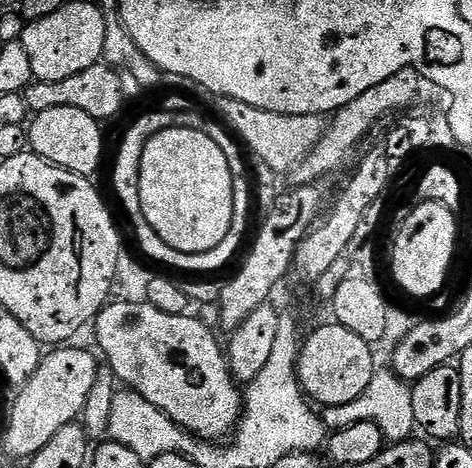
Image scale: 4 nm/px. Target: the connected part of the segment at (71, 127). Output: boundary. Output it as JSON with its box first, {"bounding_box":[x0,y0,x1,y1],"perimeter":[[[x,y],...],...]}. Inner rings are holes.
{"bounding_box":[27,107,104,179],"perimeter":[[[50,107],[50,111],[42,111],[31,118],[27,126],[28,143],[31,152],[37,153],[43,161],[49,161],[51,165],[57,165],[71,173],[77,173],[79,177],[92,179],[104,161],[104,133],[100,129],[103,129],[101,122],[86,115],[86,111],[78,111],[78,107]]]}

